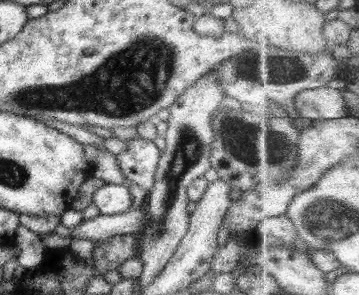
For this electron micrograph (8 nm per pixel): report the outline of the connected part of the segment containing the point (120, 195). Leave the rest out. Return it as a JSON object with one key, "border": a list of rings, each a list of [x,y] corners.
{"border":[[[108,184],[98,188],[92,202],[102,215],[112,216],[128,212],[132,206],[132,194],[126,184]]]}

